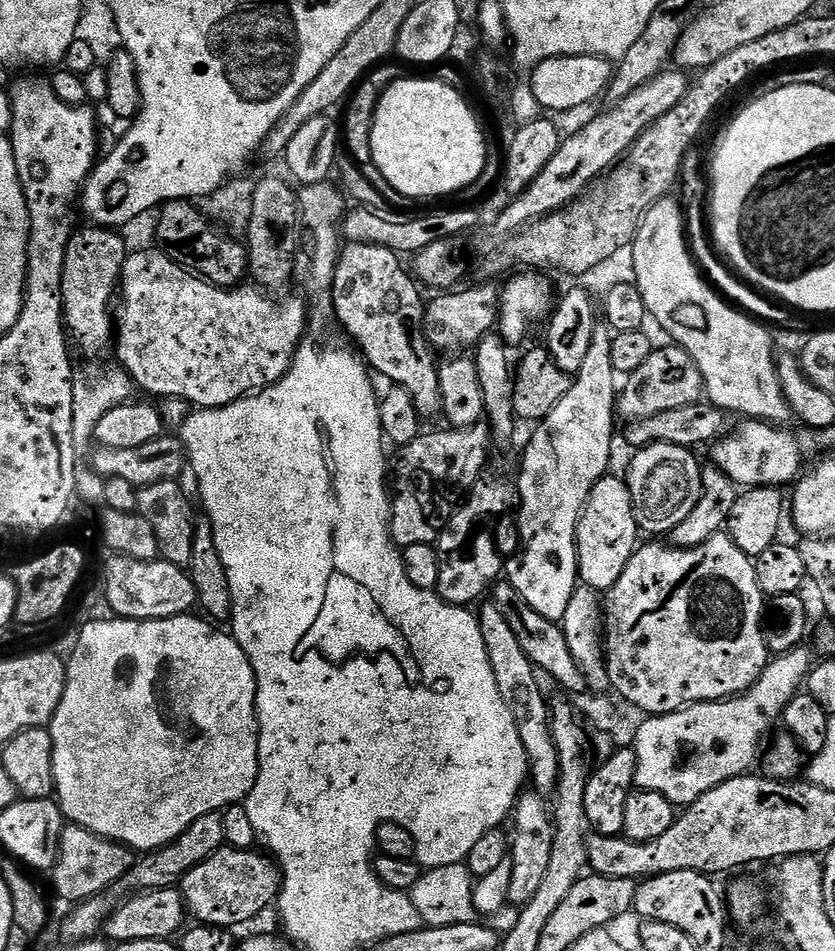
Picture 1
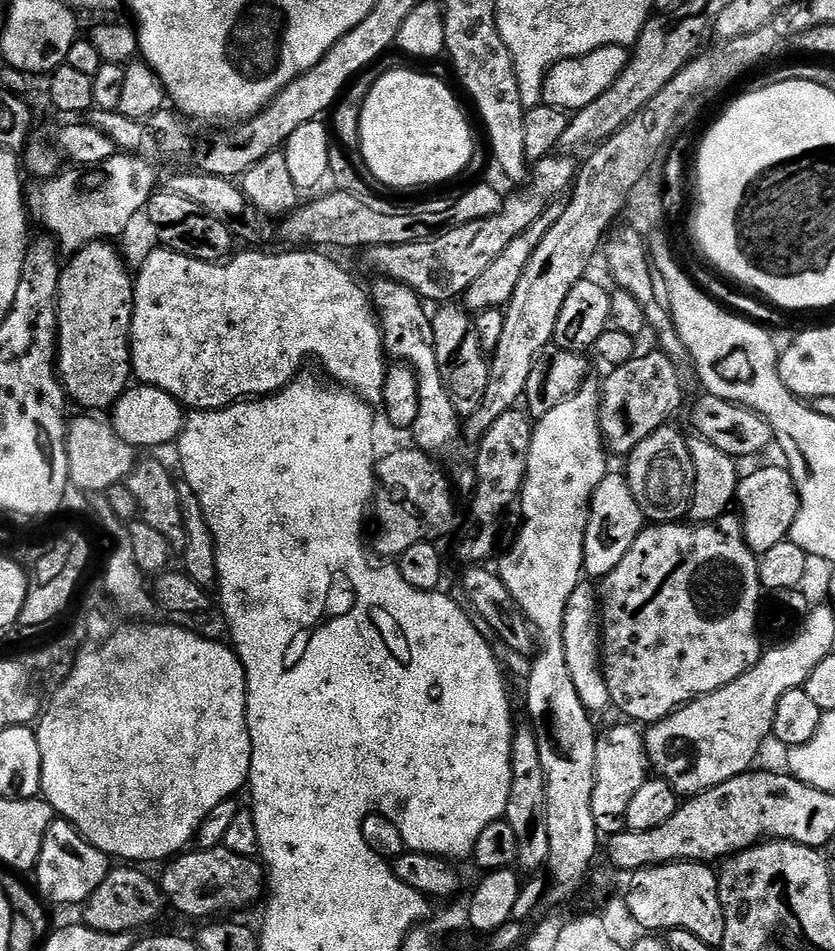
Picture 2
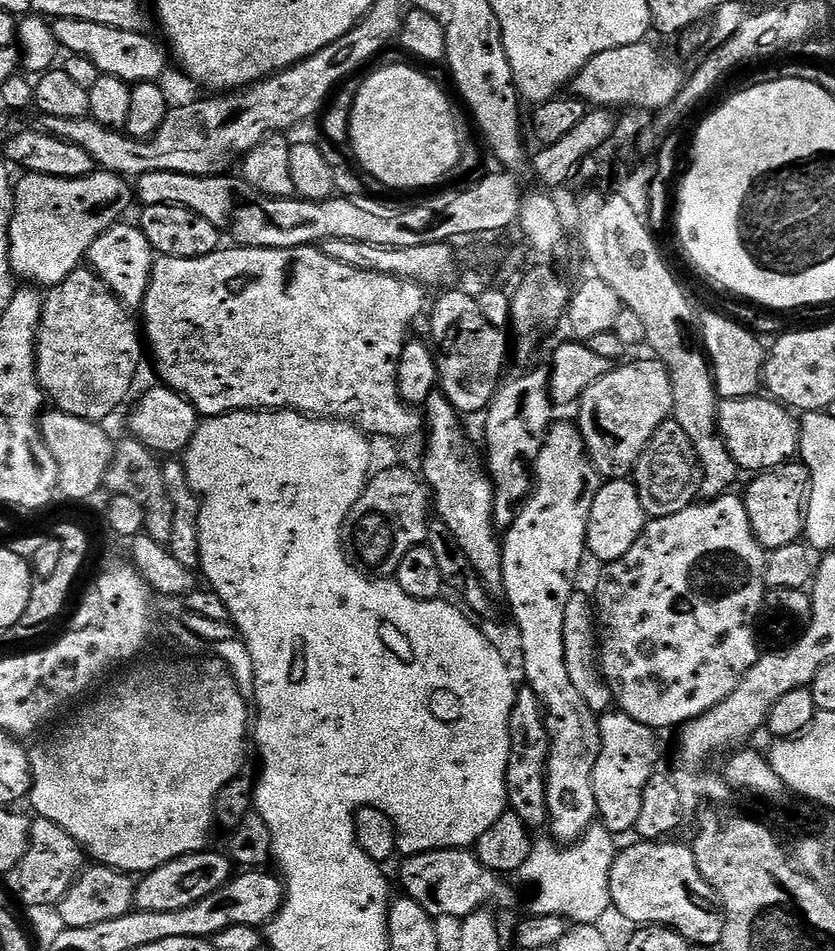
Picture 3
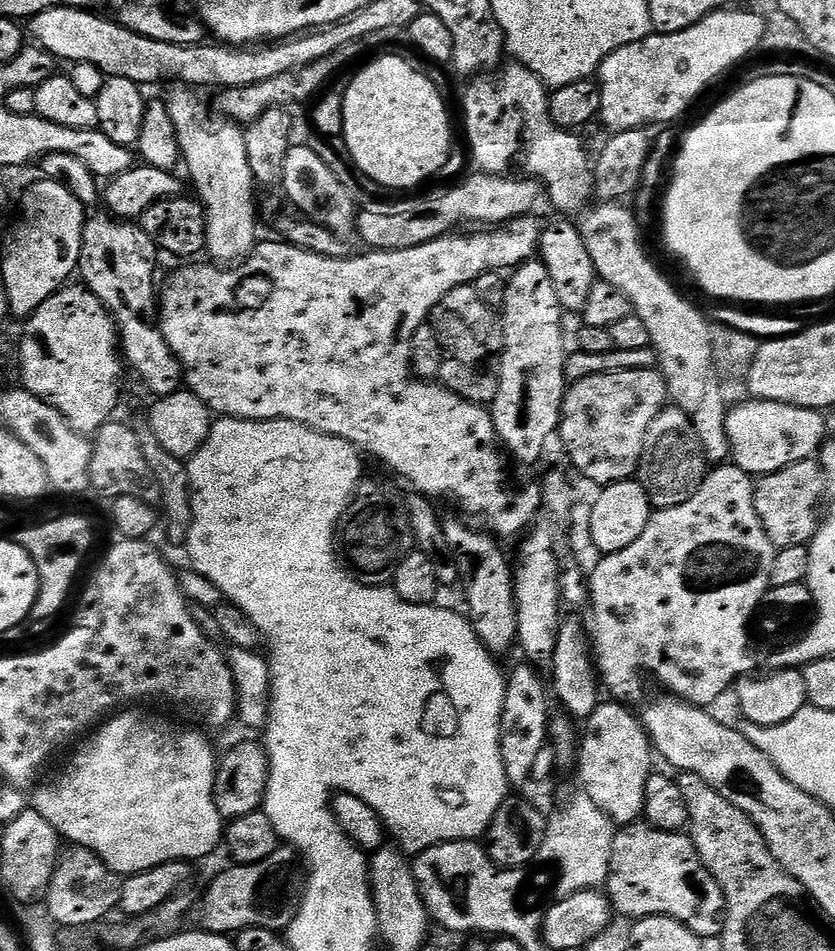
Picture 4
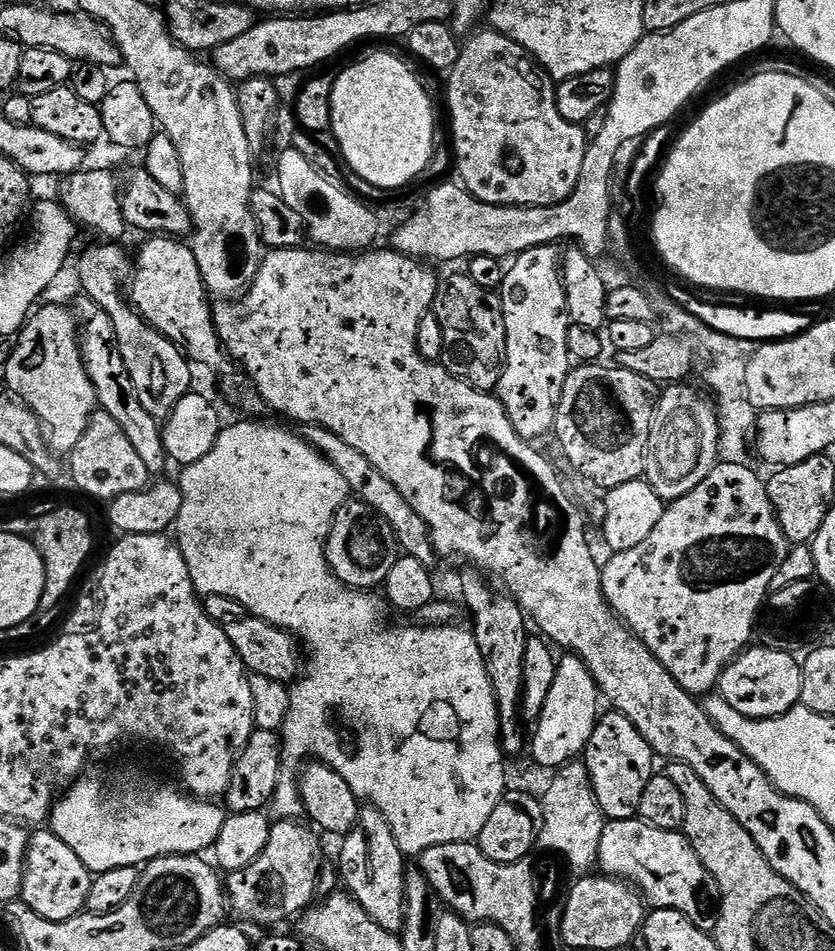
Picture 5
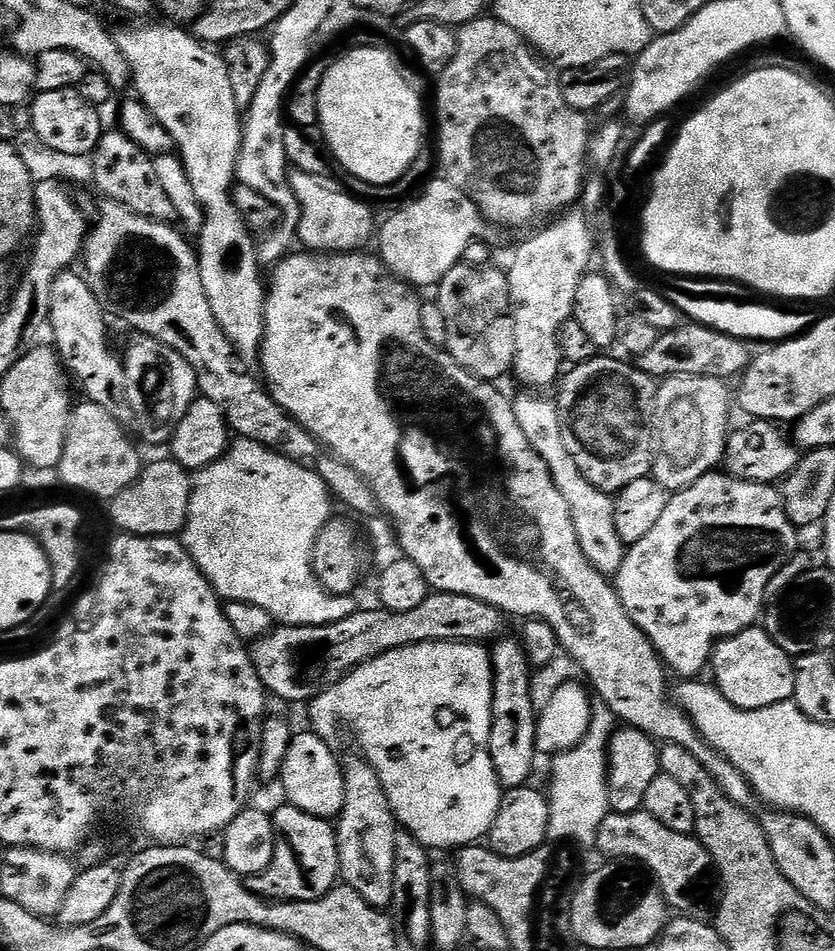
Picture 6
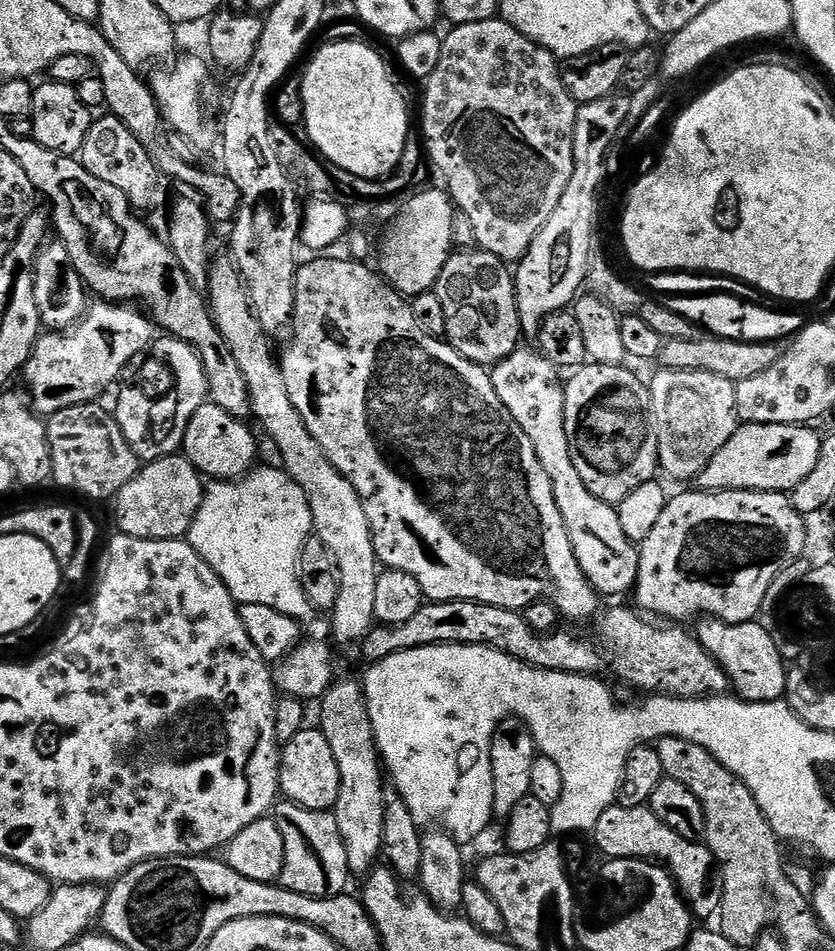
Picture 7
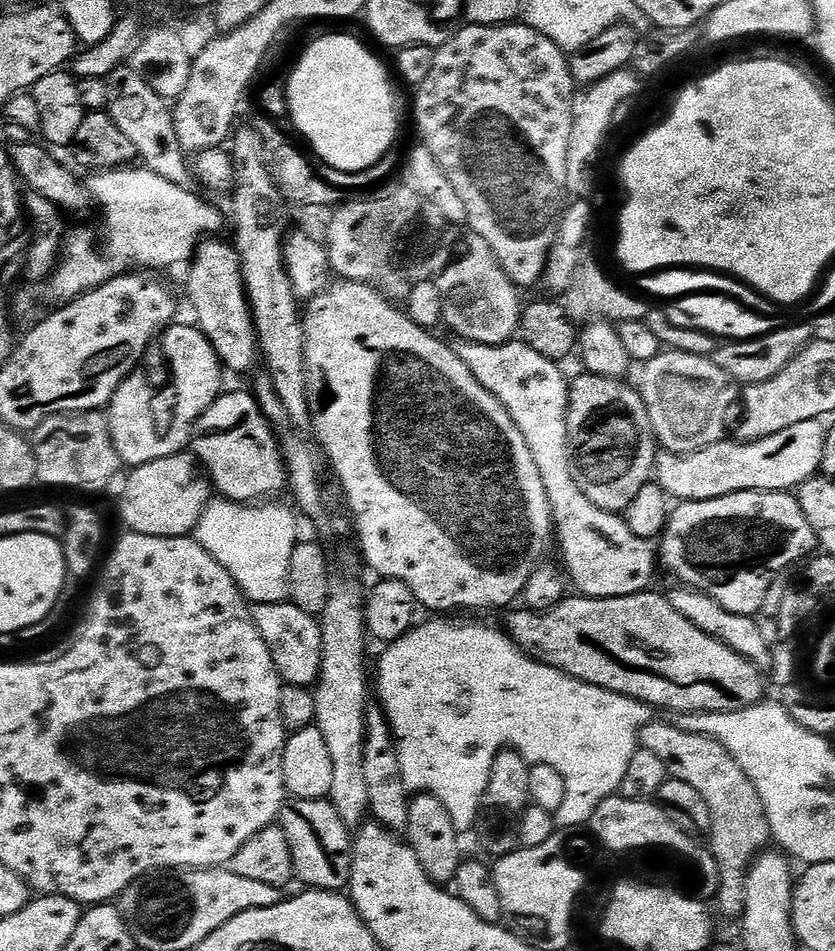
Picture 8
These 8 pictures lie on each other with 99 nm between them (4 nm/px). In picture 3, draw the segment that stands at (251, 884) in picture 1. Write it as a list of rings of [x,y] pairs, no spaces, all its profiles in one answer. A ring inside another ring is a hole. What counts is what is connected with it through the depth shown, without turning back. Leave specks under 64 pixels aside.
[[[205,850],[191,852],[174,858],[153,872],[143,873],[136,886],[135,907],[142,912],[161,912],[162,910],[182,910],[194,902],[200,902],[214,890],[218,890],[234,875],[234,865],[227,855]]]

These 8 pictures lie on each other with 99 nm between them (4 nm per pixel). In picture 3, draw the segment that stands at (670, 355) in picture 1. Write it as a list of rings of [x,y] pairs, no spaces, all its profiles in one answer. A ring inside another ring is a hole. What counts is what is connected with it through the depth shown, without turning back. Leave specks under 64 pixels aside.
[[[647,359],[613,367],[580,395],[580,436],[592,465],[605,481],[629,479],[652,435],[671,417],[674,390],[670,390],[670,374],[660,360]]]

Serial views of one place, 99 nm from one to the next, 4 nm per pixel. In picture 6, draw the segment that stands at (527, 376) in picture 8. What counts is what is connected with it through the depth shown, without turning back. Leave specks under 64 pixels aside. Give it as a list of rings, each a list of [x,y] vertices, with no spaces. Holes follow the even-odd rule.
[[[521,391],[520,397],[515,397],[512,409],[518,418],[518,426],[522,426],[522,434],[526,434],[526,442],[546,462],[550,474],[554,478],[554,486],[566,498],[566,506],[570,506],[570,514],[574,518],[574,530],[578,534],[578,546],[582,546],[582,554],[605,574],[615,574],[622,566],[626,546],[622,538],[618,538],[618,530],[614,530],[614,500],[611,495],[598,486],[594,486],[578,470],[578,462],[570,458],[570,450],[566,446],[566,438],[562,438],[562,422],[560,410],[555,399],[547,400],[547,395],[533,394],[531,391]]]

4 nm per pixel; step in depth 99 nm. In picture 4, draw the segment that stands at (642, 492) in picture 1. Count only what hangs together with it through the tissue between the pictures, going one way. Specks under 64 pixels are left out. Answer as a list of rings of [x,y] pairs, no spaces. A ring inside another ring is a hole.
[[[678,407],[663,408],[658,418],[654,418],[644,439],[644,453],[640,456],[638,473],[640,484],[646,490],[653,509],[682,506],[682,502],[686,502],[686,498],[693,496],[698,486],[702,486],[709,471],[710,465],[704,457],[702,442],[698,442],[694,422],[690,422],[690,418],[686,418],[684,411]]]

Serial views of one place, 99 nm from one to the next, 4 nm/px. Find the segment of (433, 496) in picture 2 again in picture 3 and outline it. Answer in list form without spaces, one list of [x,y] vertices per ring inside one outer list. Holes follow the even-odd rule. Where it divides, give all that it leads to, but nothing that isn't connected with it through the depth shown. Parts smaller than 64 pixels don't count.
[[[384,468],[369,479],[364,492],[354,502],[350,514],[340,531],[340,544],[348,563],[372,578],[392,578],[398,570],[398,562],[406,555],[406,550],[425,543],[428,539],[428,522],[430,519],[430,492],[423,479],[404,468]]]

